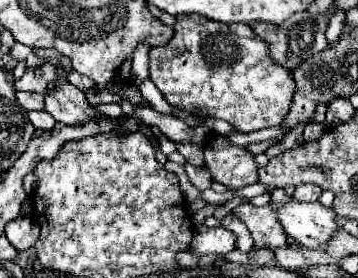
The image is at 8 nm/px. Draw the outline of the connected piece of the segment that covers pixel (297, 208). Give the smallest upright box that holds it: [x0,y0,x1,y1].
[270,198,338,248]

